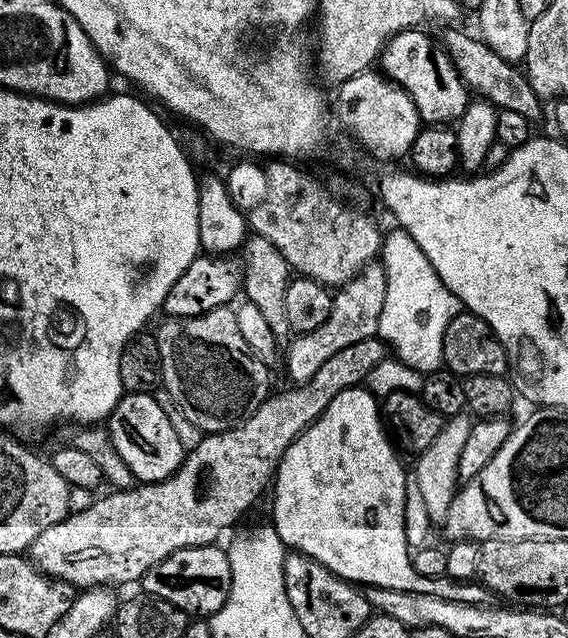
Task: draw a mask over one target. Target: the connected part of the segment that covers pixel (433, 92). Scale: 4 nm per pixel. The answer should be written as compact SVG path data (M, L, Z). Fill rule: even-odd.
M408 28L397 36L391 36L378 57L378 68L399 88L406 90L406 94L410 94L425 125L448 126L459 121L461 114L468 109L470 93L448 53L433 37L432 41L420 31L424 30Z

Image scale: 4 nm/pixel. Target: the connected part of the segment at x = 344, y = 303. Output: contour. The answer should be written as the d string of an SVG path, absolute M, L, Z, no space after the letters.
M383 263L367 264L361 272L346 284L339 285L338 294L333 295L330 318L318 326L318 330L301 332L286 348L286 364L288 360L288 376L293 385L307 384L314 374L318 374L318 366L338 354L338 350L346 350L346 346L354 346L354 342L362 342L362 338L370 338L378 333L378 322L382 318L382 302L386 302L386 270Z

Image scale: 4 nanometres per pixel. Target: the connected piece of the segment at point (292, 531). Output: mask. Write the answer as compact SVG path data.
M367 387L347 388L322 410L322 414L312 423L304 433L292 445L284 451L284 457L280 459L280 465L276 467L274 477L274 489L276 488L276 497L272 500L272 517L270 523L276 529L278 538L282 538L285 549L295 550L299 555L308 556L312 560L318 561L322 566L326 566L343 580L347 580L357 586L371 586L374 588L389 588L390 590L406 590L414 594L434 594L438 598L446 598L450 602L466 602L467 604L486 604L489 603L490 593L483 584L479 582L461 582L451 580L448 575L438 578L426 578L420 576L418 570L414 570L412 565L412 552L409 549L406 540L406 526L404 525L403 510L406 506L406 468L400 465L397 449L390 439L382 419L382 408L370 393Z

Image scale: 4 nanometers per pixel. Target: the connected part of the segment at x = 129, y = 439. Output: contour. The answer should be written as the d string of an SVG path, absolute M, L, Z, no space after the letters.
M130 392L121 395L114 410L108 415L106 427L114 442L114 450L122 454L122 462L126 462L137 481L158 484L180 469L186 455L185 448L178 440L166 411L158 406L153 393Z

